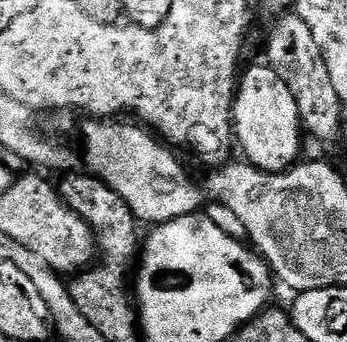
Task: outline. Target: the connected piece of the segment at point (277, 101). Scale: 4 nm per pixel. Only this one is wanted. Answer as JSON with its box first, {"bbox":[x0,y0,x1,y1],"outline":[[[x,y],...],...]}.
{"bbox":[233,65,305,171],"outline":[[[269,65],[251,67],[242,72],[237,83],[233,108],[233,135],[237,147],[244,151],[246,162],[262,171],[286,171],[300,158],[305,132],[299,122],[299,110],[289,85],[277,77]]]}

